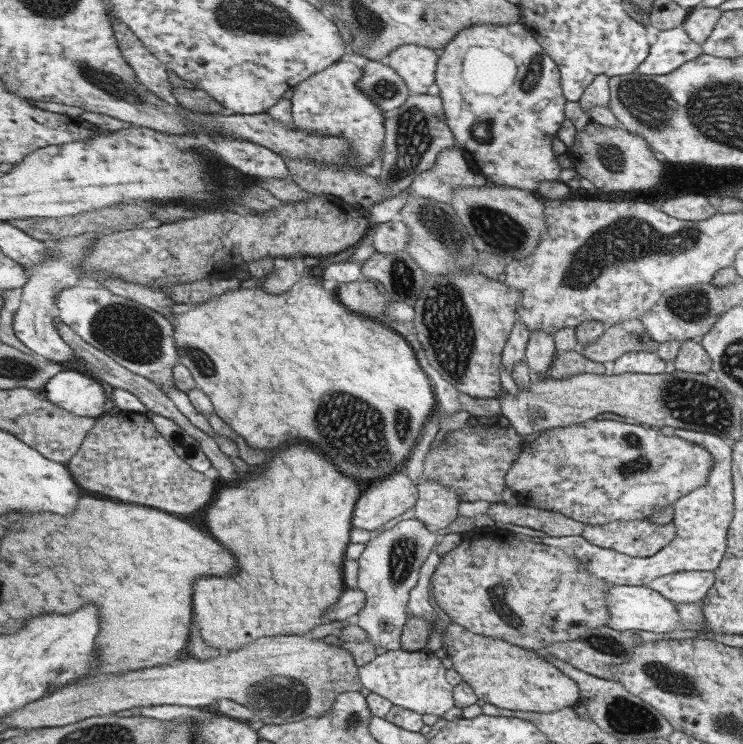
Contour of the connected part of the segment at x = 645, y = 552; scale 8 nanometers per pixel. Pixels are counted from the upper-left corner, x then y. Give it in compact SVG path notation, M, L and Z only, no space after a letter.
M649 518L629 520L629 522L617 520L617 522L603 524L603 526L583 526L579 536L595 548L615 550L615 552L631 556L631 558L649 558L649 556L655 556L657 552L661 552L661 548L665 548L667 544L673 544L673 540L677 536L677 526L673 526L673 522L663 524L663 526L655 526L649 522Z

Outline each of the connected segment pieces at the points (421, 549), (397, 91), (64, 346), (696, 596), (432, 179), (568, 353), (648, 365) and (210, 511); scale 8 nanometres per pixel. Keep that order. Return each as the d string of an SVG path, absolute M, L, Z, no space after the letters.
M399 520L393 528L375 534L365 544L365 550L357 560L357 590L365 592L365 606L355 614L353 622L365 632L365 640L375 648L403 650L401 632L405 628L407 592L415 586L425 556L439 540L441 538L435 532L429 532L419 520Z
M367 60L359 86L365 94L369 94L369 98L373 98L373 102L377 102L383 112L403 106L409 98L409 88L405 86L405 82L401 82L401 76L381 60Z
M93 232L93 234L63 238L57 242L47 242L45 260L37 262L31 268L31 280L25 286L25 294L21 298L21 310L15 314L15 334L37 356L59 362L59 364L77 360L77 352L61 336L63 330L59 328L59 322L57 322L61 310L57 306L57 300L59 300L61 292L73 290L77 286L77 280L83 278L85 258L87 258L87 254L91 254L91 250L99 238L101 238L101 234Z
M679 572L651 580L645 588L651 588L675 604L689 604L707 596L715 584L715 572Z
M455 146L437 154L433 168L415 176L409 186L409 194L415 198L431 198L449 204L451 194L457 186L485 186L487 178L473 174L465 160L461 158L461 150Z
M555 350L555 356L543 374L543 378L565 378L573 374L603 374L603 362L593 362L585 356L581 356L577 350Z
M631 350L623 352L617 360L611 362L611 372L613 374L623 374L623 372L637 372L637 374L663 374L665 360L661 360L655 352L645 352L645 350Z
M291 444L283 450L277 450L271 460L267 462L267 466L261 470L261 472L255 472L253 478L247 476L235 484L227 484L227 486L221 486L217 488L217 494L213 496L213 502L209 504L209 508L205 510L203 514L203 526L207 524L207 532L211 536L217 536L217 540L221 540L221 544L225 544L225 548L229 548L229 552L233 552L233 556L237 556L237 566L239 570L233 574L233 576L225 576L225 578L217 578L217 576L209 576L209 578L201 578L197 580L197 596L193 594L193 606L197 610L197 614L193 616L193 620L197 622L197 628L199 628L199 636L201 640L219 650L219 652L225 652L225 650L231 650L231 648L239 648L239 646L245 646L245 644L251 644L259 638L267 638L267 636L291 636L291 634L309 634L313 628L317 628L323 620L321 620L321 614L333 606L335 602L339 602L341 598L341 554L343 550L347 550L345 546L347 544L347 534L349 534L349 520L353 520L353 508L357 506L357 496L359 496L359 490L357 490L357 484L351 482L349 478L345 478L343 474L339 474L333 464L329 464L323 456L315 454L313 450L309 450L307 446L303 444Z

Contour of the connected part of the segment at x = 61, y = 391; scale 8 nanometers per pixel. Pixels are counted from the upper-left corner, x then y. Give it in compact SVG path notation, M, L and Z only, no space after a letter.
M69 370L57 374L47 386L45 392L49 400L77 416L97 418L107 412L105 390L93 376L85 376L81 372Z

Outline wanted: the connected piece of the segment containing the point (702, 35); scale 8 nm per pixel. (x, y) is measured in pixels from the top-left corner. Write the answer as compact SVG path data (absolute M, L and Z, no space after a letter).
M701 6L691 8L687 18L681 24L685 36L693 44L701 46L713 34L713 28L717 26L719 16L721 16L721 12L717 8L701 8Z

